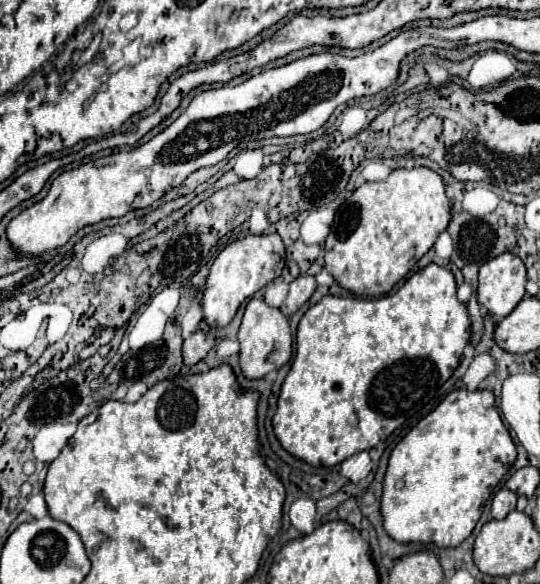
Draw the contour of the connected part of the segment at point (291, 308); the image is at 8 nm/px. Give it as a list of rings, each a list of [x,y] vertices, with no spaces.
[[[301,275],[297,277],[291,285],[289,285],[289,295],[285,299],[285,303],[281,305],[281,311],[291,317],[305,301],[309,301],[309,297],[313,295],[317,283],[315,283],[315,277],[311,275]]]

